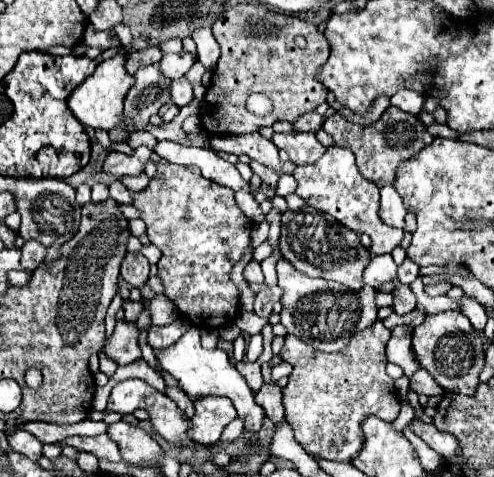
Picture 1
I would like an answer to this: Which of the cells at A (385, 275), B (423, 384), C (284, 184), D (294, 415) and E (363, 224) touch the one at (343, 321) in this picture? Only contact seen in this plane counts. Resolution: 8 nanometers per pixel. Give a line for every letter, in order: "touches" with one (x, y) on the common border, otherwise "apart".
A: touches (371, 286)
B: apart
C: apart
D: touches (325, 351)
E: apart

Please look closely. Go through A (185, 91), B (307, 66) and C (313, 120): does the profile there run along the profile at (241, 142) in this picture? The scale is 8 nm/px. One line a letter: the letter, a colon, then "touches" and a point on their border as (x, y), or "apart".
A: apart
B: touches (234, 134)
C: apart

